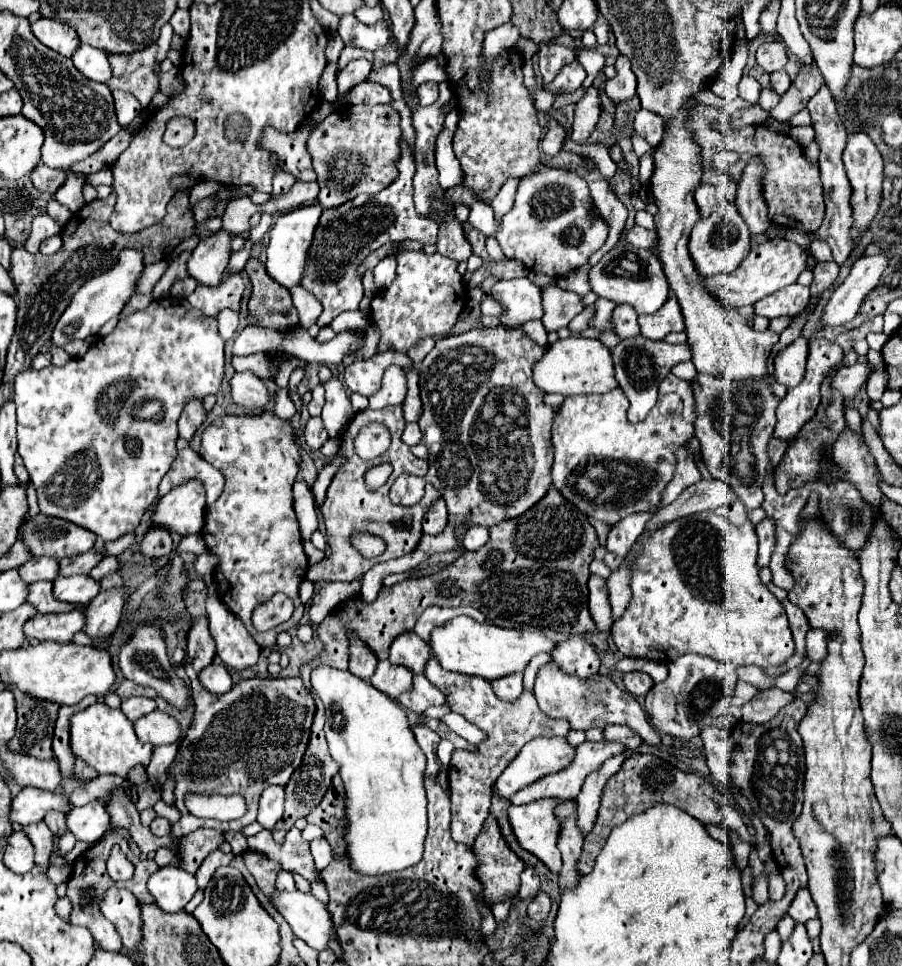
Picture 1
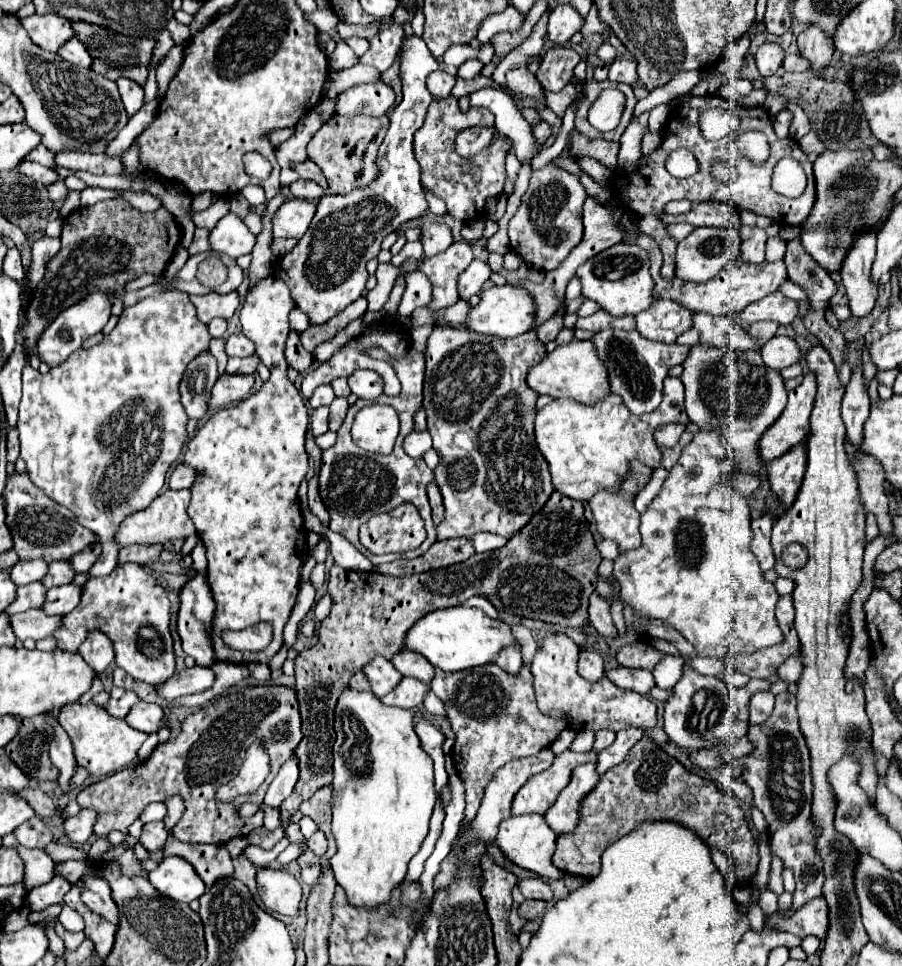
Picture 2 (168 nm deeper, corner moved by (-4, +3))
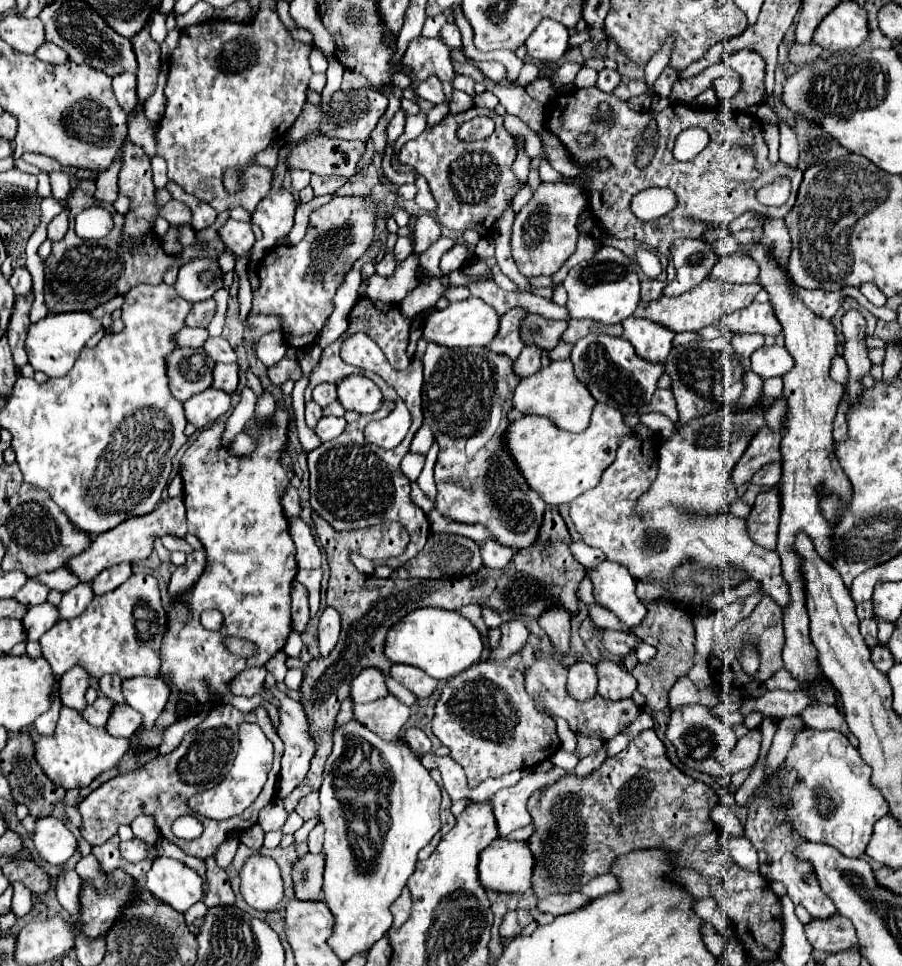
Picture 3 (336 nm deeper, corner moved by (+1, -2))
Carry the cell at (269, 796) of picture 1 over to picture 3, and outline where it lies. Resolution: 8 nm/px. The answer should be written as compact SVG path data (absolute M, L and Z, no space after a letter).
M271 687L271 689L265 689L269 693L273 693L277 699L279 699L279 717L281 717L281 725L279 725L279 737L283 739L285 743L285 753L283 753L283 759L281 759L281 773L279 773L279 787L277 787L277 795L279 797L287 797L307 775L309 771L309 763L315 755L315 741L313 737L309 735L309 721L307 721L307 715L301 707L299 701L293 701L289 695L281 693L277 687Z

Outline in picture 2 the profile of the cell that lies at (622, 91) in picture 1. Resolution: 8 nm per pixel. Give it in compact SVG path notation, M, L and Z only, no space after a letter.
M614 60L610 66L610 74L608 80L612 82L624 82L624 84L636 84L638 82L638 74L636 74L636 62L634 60Z

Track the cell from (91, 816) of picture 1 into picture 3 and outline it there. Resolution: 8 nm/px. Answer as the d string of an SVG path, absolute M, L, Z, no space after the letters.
M55 817L37 819L33 831L33 845L41 859L51 865L65 863L77 851L75 835Z

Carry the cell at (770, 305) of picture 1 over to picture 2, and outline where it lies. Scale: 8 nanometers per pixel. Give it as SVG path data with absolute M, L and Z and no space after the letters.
M772 292L766 298L752 302L740 312L740 318L748 324L758 320L774 320L778 324L790 324L798 312L798 302L786 298L782 292Z

